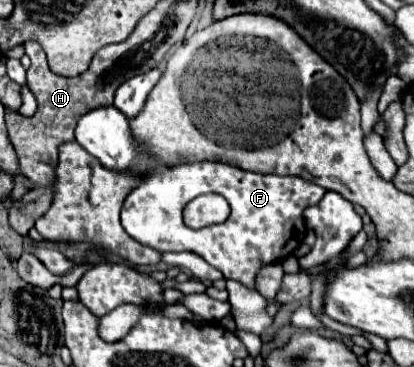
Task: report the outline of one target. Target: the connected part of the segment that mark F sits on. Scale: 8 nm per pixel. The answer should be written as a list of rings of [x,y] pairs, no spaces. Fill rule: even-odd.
[[[191,162],[179,166],[155,166],[141,186],[135,188],[121,210],[121,224],[137,242],[159,252],[193,252],[199,254],[213,268],[221,270],[225,278],[233,278],[249,288],[255,288],[255,276],[261,266],[281,262],[305,238],[303,210],[321,200],[325,190],[299,176],[253,174],[223,162]],[[215,192],[221,194],[229,206],[231,216],[225,224],[191,230],[183,224],[183,208],[195,196]]]

